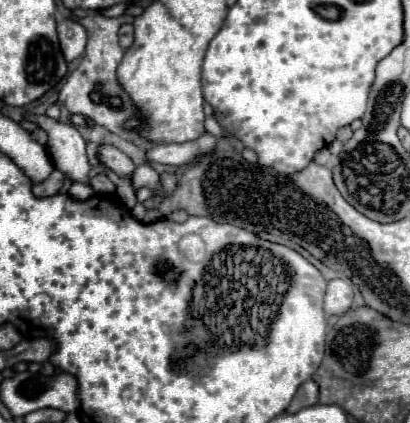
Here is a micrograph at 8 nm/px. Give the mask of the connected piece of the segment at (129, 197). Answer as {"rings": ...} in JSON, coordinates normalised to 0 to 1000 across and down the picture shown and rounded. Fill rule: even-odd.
{"rings":[[[251,388],[251,397],[261,402],[261,416],[276,426],[276,435],[285,440],[285,463],[290,463],[290,473],[300,478],[300,487],[305,492],[324,492],[329,482],[334,482],[334,468],[329,468],[329,454],[324,454],[324,444],[320,444],[320,435],[315,435],[315,426],[305,426],[305,421],[295,421],[295,416],[285,416],[276,402],[266,402],[256,388]]]}

